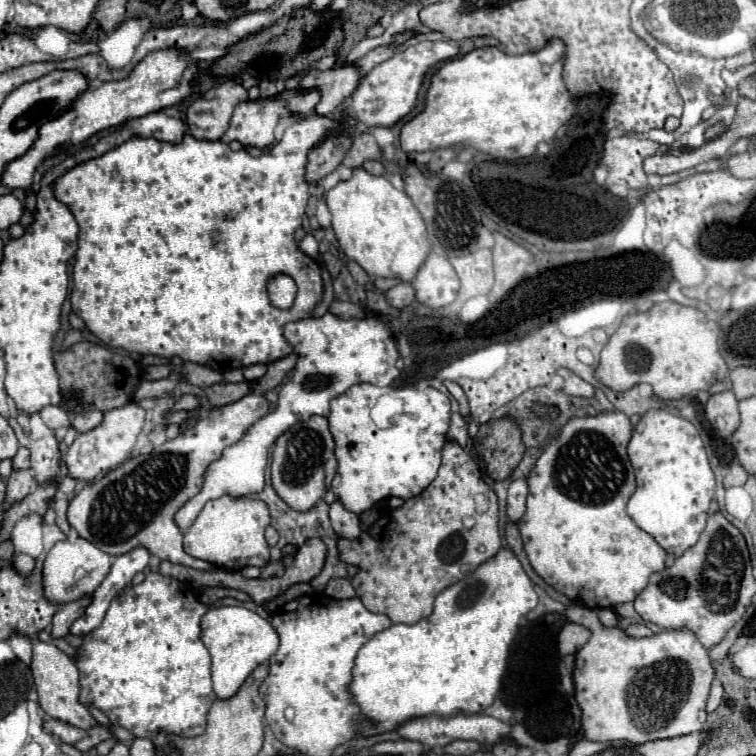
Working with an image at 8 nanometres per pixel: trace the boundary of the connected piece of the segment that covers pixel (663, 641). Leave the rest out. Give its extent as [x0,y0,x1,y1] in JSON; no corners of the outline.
[565,602,713,744]

